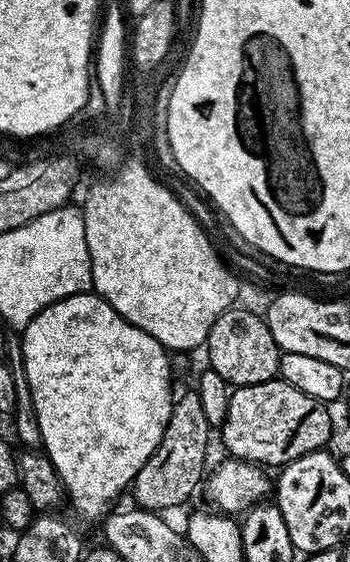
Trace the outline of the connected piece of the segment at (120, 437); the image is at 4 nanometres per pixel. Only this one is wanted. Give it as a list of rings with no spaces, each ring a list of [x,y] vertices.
[[[85,293],[83,295],[71,295],[66,297],[62,301],[58,301],[54,305],[50,305],[46,309],[42,309],[42,313],[38,313],[34,317],[34,321],[30,321],[30,325],[26,325],[22,328],[22,342],[20,345],[22,353],[24,354],[24,376],[28,382],[26,388],[27,394],[32,400],[32,409],[35,411],[38,417],[38,429],[40,430],[40,443],[42,444],[43,454],[47,455],[48,459],[54,465],[54,469],[58,473],[58,477],[62,481],[64,490],[66,492],[67,502],[72,502],[72,507],[81,515],[84,519],[96,519],[99,520],[101,516],[105,514],[113,506],[112,502],[119,497],[120,494],[125,494],[126,488],[131,484],[132,480],[136,478],[136,474],[142,469],[142,465],[146,465],[146,461],[150,461],[150,457],[154,453],[154,449],[158,449],[158,441],[162,441],[162,433],[166,433],[166,421],[170,421],[170,413],[172,412],[172,405],[174,402],[174,394],[172,395],[172,371],[168,368],[168,358],[170,358],[169,352],[163,345],[159,343],[154,337],[150,337],[150,333],[146,333],[142,329],[138,329],[130,321],[123,319],[119,313],[106,300],[101,299],[99,295],[95,293]]]

